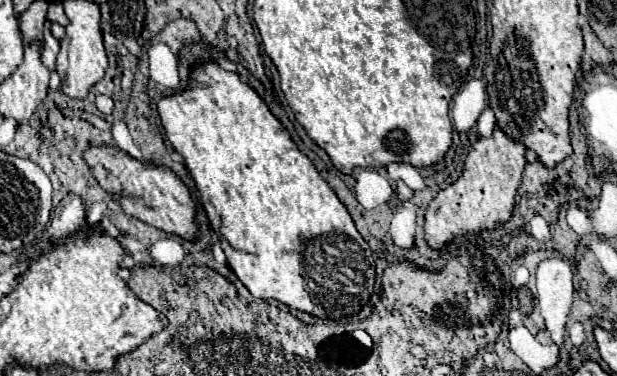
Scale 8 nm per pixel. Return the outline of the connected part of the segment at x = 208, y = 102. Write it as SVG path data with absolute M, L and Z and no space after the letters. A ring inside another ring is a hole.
M204 62L204 64L196 64L194 70L190 72L190 80L186 84L186 88L176 90L170 96L162 96L158 100L158 112L160 112L160 120L164 126L164 132L170 140L170 144L174 146L174 150L184 158L186 168L190 170L196 188L200 192L200 202L206 210L206 216L210 220L212 230L216 230L220 234L220 244L222 250L226 254L228 266L234 270L234 274L238 276L238 280L250 290L250 294L254 298L262 298L262 300L280 300L290 308L314 314L318 318L328 318L328 320L340 320L346 318L354 312L358 312L370 298L372 290L374 290L374 254L370 250L370 246L366 244L366 240L360 236L360 232L356 230L346 206L338 200L338 196L332 192L332 188L328 186L328 182L320 176L320 172L316 170L316 166L312 164L312 160L308 160L308 156L304 156L294 140L290 138L288 130L280 124L280 120L268 110L266 102L248 86L240 80L238 72L228 72L222 66L218 66L216 62Z

